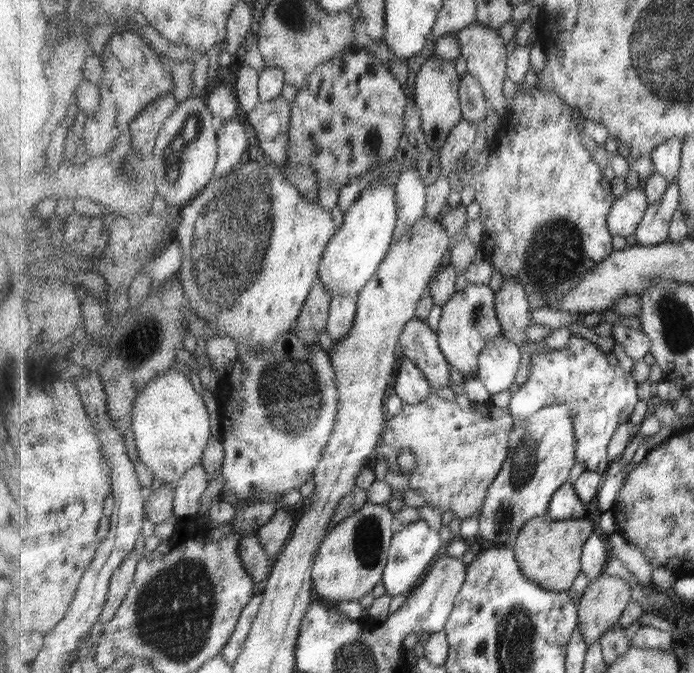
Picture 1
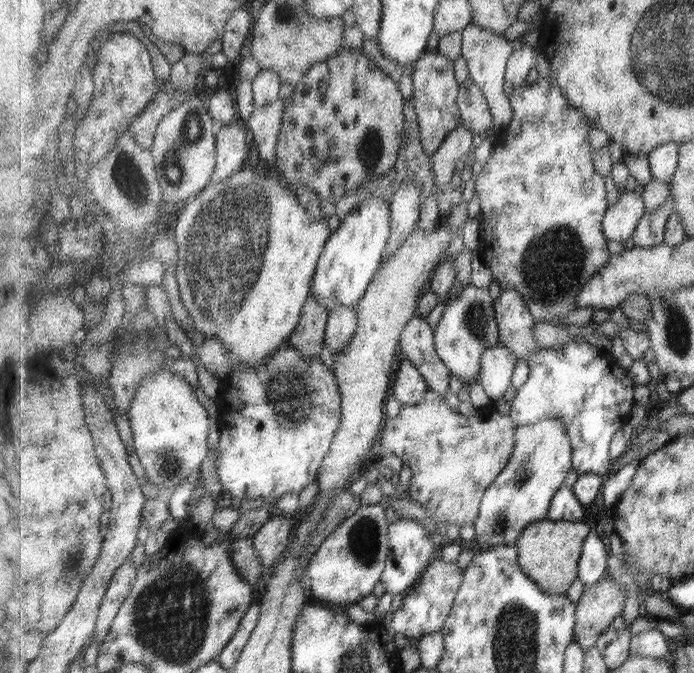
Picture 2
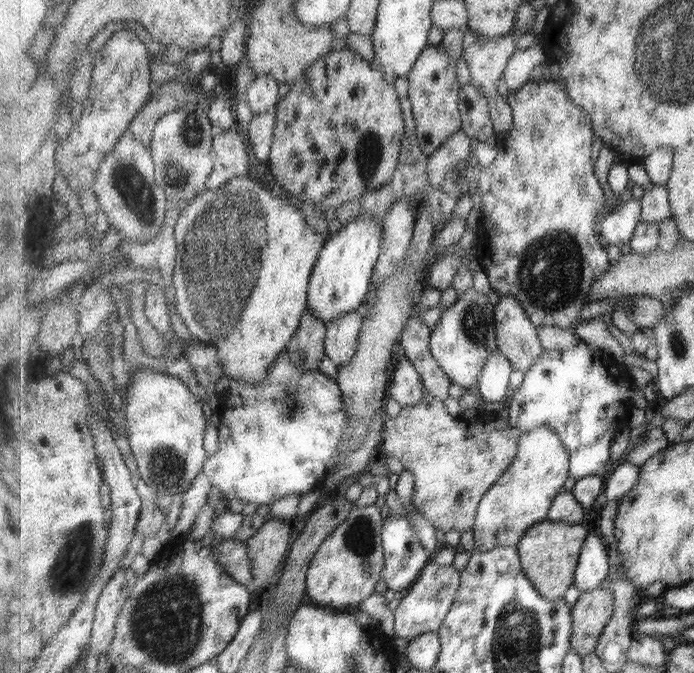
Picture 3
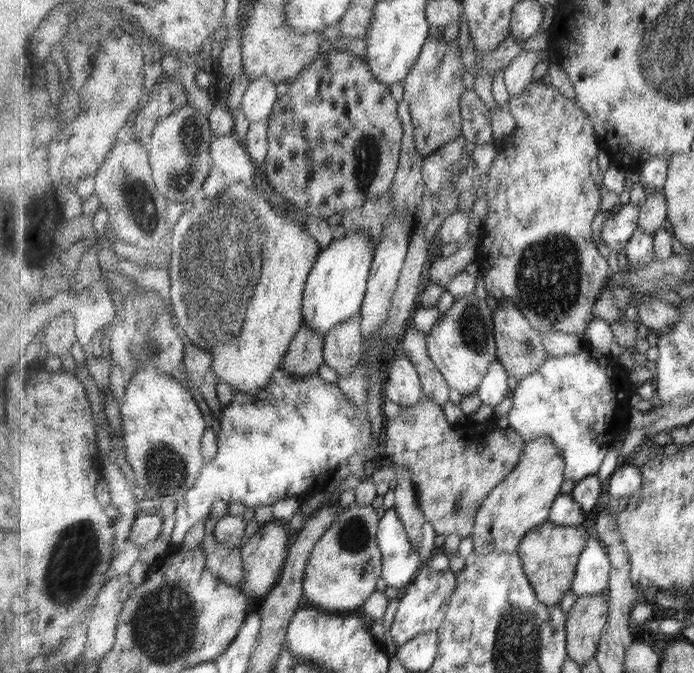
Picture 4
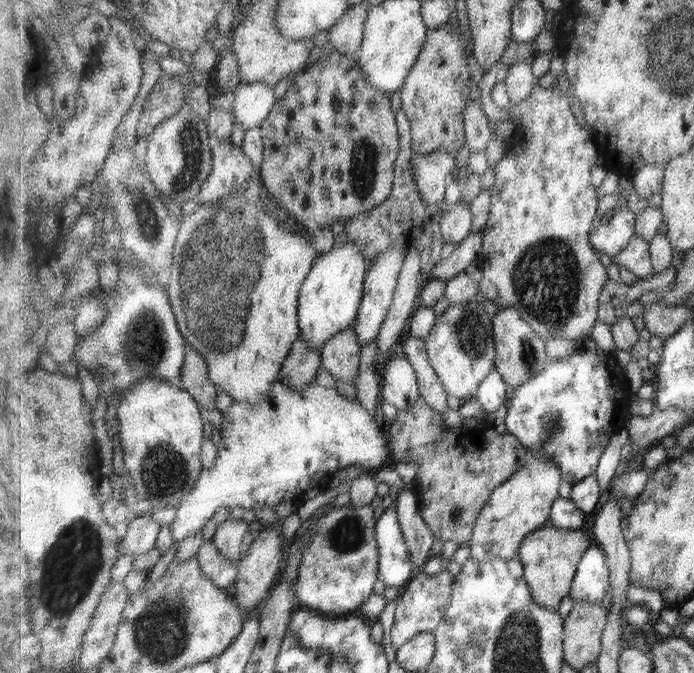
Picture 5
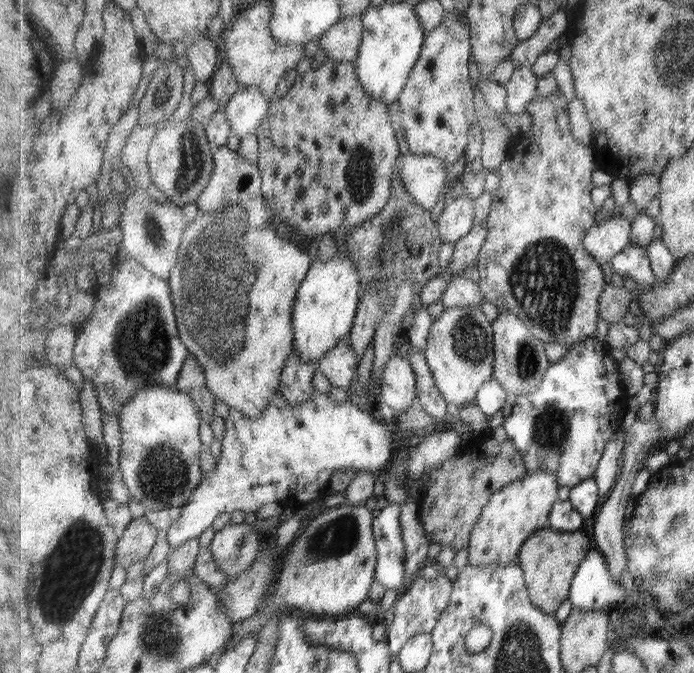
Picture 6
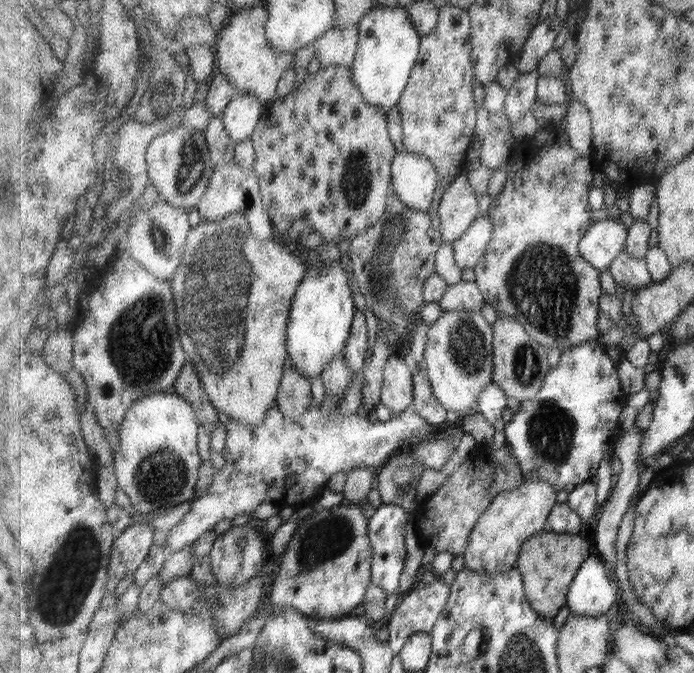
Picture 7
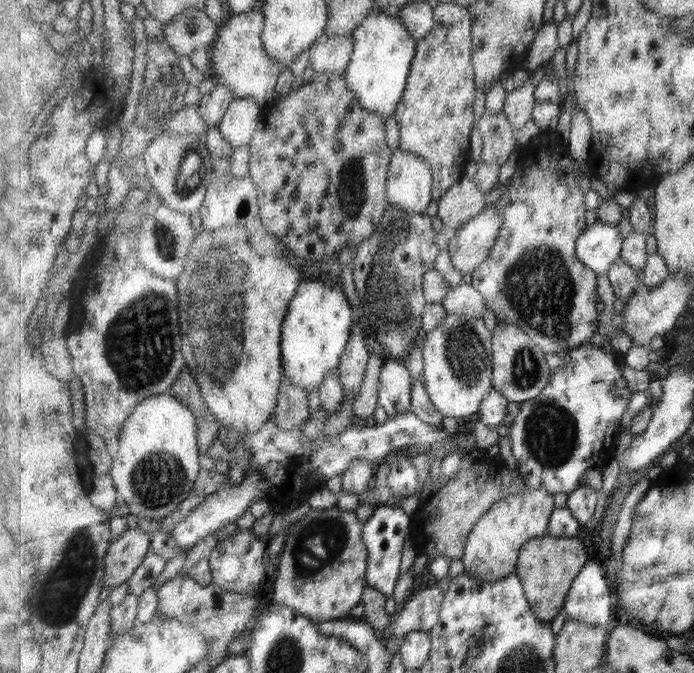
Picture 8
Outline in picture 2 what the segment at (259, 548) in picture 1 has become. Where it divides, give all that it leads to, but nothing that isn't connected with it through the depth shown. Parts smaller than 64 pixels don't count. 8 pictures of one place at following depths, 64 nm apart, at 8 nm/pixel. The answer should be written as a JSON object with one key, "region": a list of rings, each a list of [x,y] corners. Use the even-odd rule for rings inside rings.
{"region":[[[251,537],[245,539],[235,539],[231,544],[231,558],[238,573],[249,584],[254,585],[263,570],[263,563],[260,554],[255,551]]]}

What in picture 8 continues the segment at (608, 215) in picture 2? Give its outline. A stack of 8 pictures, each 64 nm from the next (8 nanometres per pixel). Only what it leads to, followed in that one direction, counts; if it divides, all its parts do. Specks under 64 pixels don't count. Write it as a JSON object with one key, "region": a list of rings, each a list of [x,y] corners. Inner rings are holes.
{"region":[[[596,221],[577,239],[577,258],[597,274],[608,274],[621,258],[624,240],[617,224]]]}

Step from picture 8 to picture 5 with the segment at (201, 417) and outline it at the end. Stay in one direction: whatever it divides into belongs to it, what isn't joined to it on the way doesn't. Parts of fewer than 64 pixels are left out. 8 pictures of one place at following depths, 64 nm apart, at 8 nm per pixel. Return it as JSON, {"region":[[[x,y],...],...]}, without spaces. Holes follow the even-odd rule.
{"region":[[[191,345],[187,346],[185,364],[178,385],[192,393],[200,407],[216,410],[217,387],[210,381],[207,361]]]}

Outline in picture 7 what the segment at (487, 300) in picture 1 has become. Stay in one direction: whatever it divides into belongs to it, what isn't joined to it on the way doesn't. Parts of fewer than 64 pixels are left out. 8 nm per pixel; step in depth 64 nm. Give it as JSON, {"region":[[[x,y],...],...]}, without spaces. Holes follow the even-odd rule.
{"region":[[[449,310],[430,325],[425,349],[427,376],[437,401],[460,418],[477,413],[481,393],[494,380],[494,328],[479,310]]]}

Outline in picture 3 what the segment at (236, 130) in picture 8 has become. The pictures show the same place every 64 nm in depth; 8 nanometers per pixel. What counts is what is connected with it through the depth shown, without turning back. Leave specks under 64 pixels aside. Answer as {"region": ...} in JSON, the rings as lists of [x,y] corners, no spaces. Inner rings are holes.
{"region":[[[259,75],[246,92],[246,99],[254,116],[269,112],[282,99],[279,96],[280,82],[271,75]]]}

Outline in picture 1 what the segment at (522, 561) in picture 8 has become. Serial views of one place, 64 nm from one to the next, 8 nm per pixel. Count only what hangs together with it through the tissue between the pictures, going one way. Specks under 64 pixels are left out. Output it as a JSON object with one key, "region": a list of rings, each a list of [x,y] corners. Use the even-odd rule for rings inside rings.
{"region":[[[538,516],[529,520],[519,532],[513,550],[520,568],[531,580],[553,592],[568,591],[582,571],[582,552],[597,529],[595,518],[553,520]]]}

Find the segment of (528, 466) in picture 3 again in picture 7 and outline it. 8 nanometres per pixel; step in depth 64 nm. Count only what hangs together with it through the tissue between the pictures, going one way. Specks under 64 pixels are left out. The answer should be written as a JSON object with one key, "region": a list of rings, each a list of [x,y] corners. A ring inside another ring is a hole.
{"region":[[[545,480],[526,481],[521,487],[496,496],[473,529],[464,566],[489,576],[515,568],[525,542],[547,530],[549,515],[556,504],[557,490]]]}

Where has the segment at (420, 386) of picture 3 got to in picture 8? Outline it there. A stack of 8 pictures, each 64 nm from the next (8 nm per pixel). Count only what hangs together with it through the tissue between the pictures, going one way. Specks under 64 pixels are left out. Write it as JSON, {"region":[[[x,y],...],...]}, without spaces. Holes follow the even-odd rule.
{"region":[[[389,360],[381,369],[378,407],[385,409],[391,418],[411,411],[413,385],[406,361]]]}

